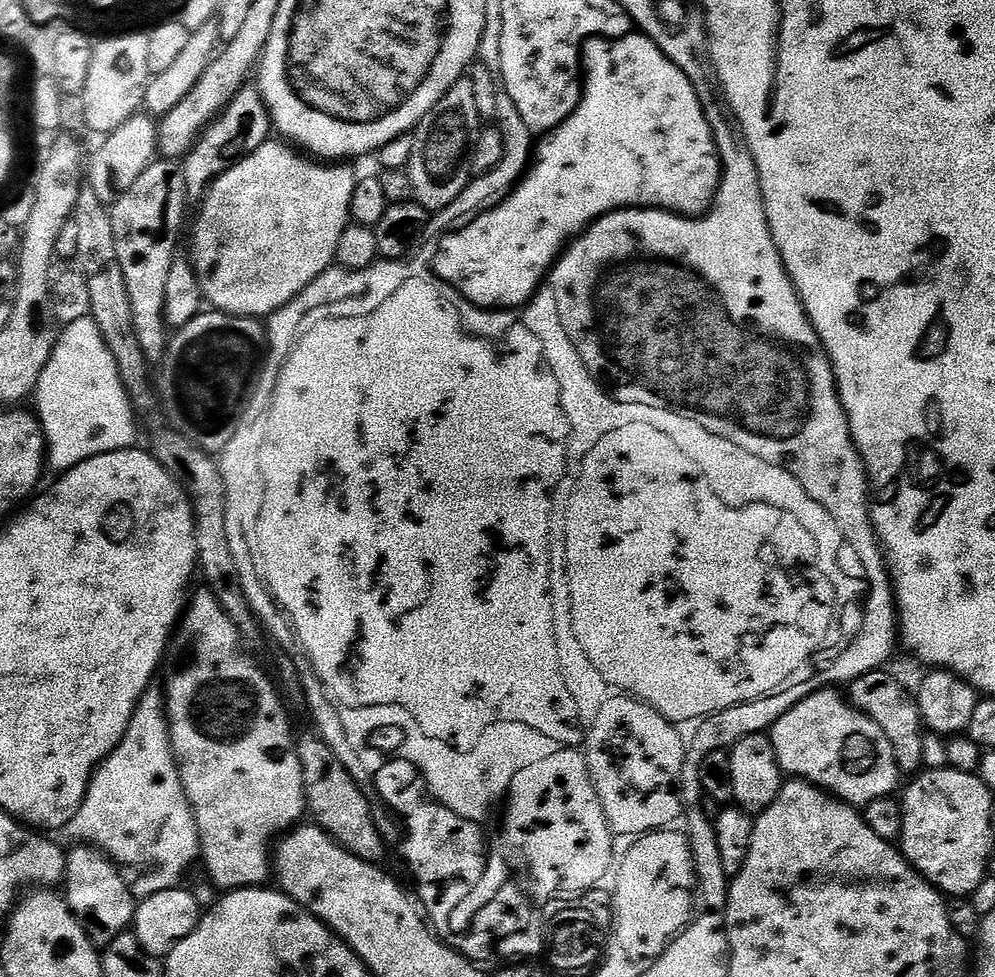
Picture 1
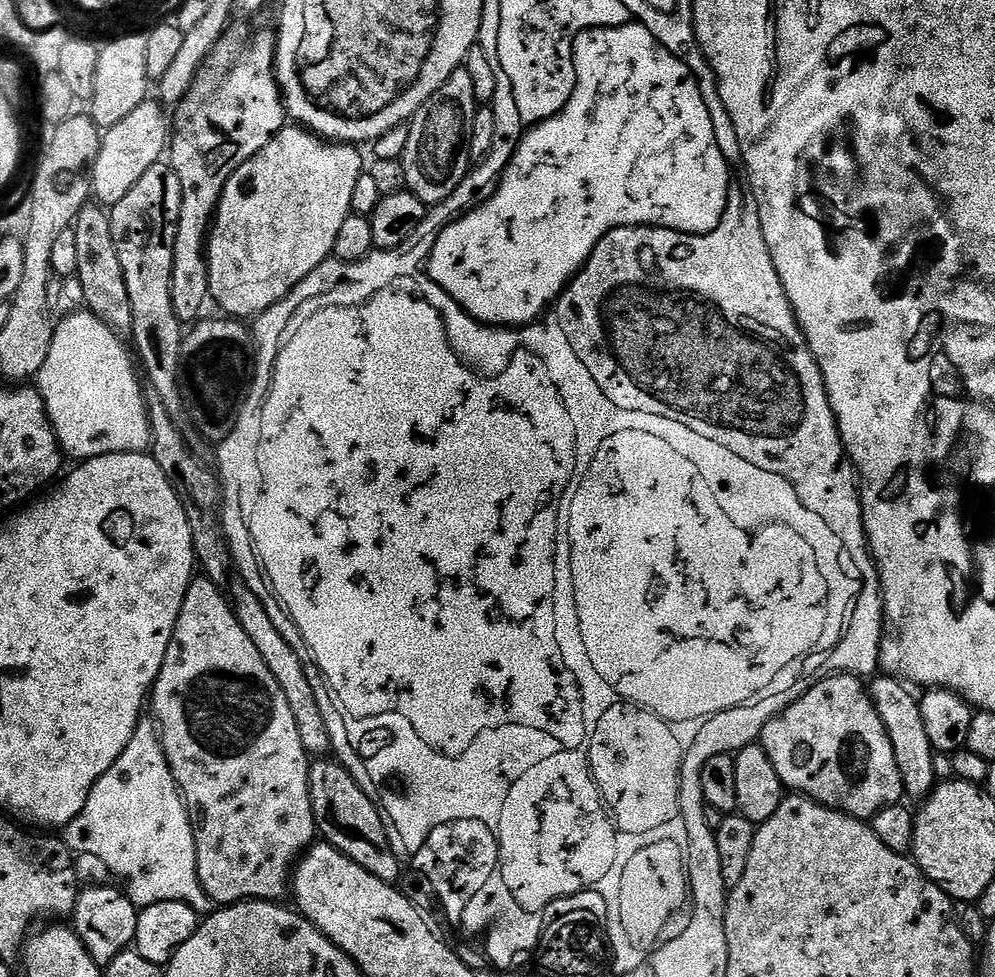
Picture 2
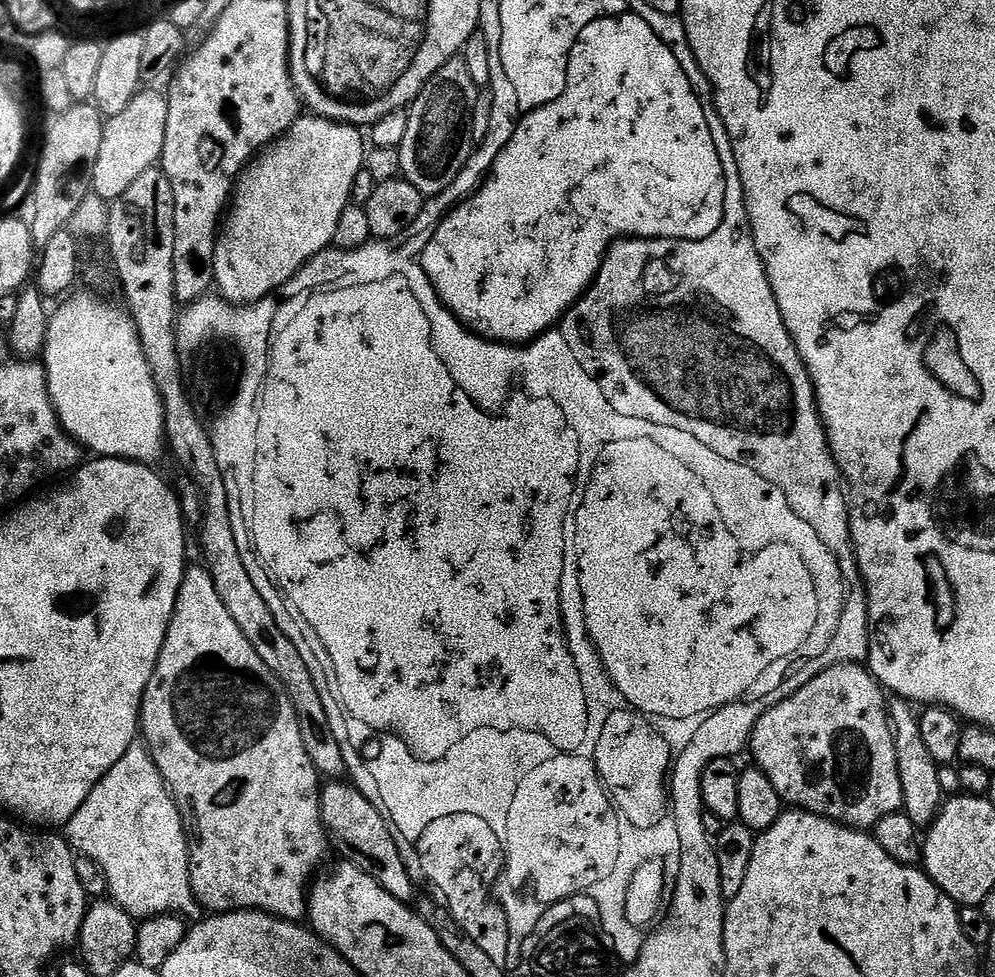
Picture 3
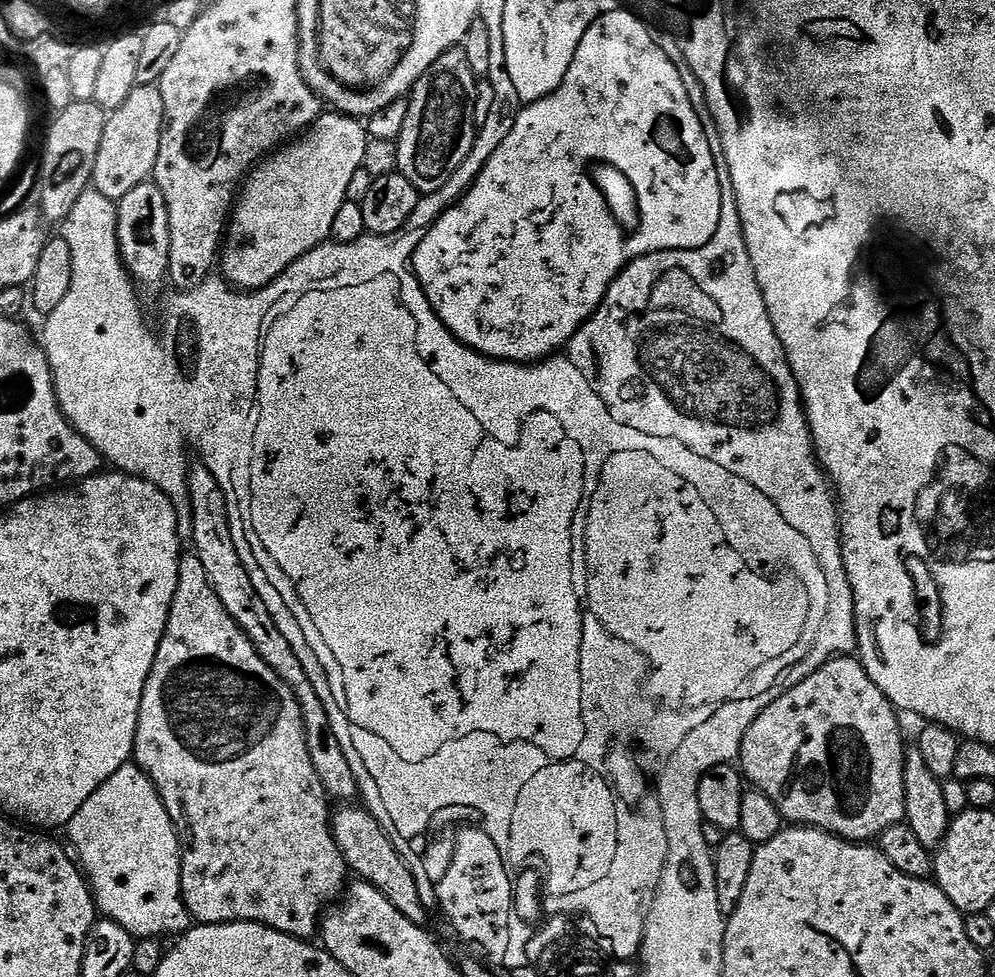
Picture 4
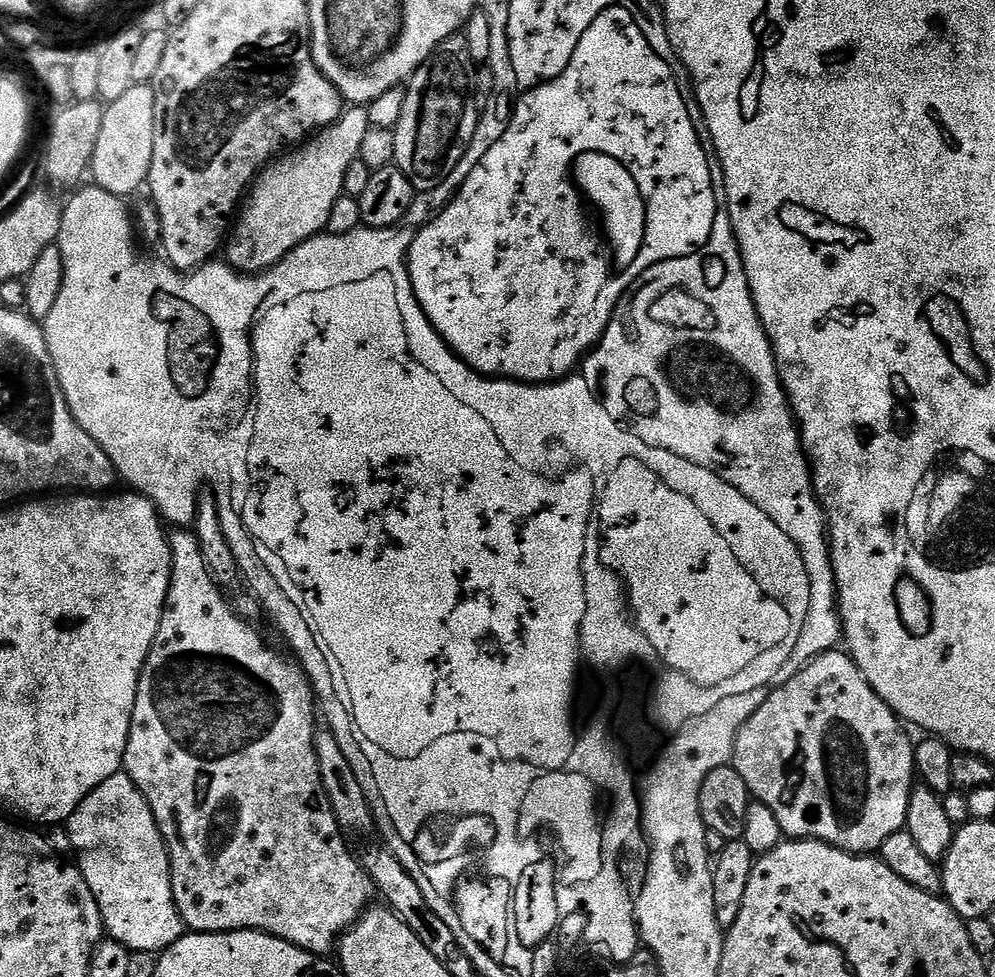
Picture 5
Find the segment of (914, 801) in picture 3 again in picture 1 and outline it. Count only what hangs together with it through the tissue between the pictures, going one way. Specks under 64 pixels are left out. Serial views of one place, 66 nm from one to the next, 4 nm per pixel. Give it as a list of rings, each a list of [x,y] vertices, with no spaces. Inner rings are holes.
[[[888,670],[867,672],[847,685],[846,696],[859,712],[866,713],[871,720],[878,722],[878,726],[882,726],[886,738],[890,738],[890,746],[901,773],[916,774],[924,768],[924,721],[920,719],[920,707],[916,704],[915,695],[904,689],[904,684],[898,677],[891,676]]]

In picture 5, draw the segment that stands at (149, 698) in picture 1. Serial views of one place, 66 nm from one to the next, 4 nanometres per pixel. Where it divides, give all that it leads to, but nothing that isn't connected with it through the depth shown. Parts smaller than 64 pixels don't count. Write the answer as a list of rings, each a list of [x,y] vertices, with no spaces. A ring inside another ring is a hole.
[[[123,771],[106,778],[102,786],[93,790],[74,810],[72,817],[66,821],[68,840],[76,851],[74,857],[81,874],[86,878],[86,886],[94,894],[94,902],[98,902],[98,910],[102,914],[104,931],[111,939],[126,946],[131,953],[149,952],[159,954],[165,952],[174,942],[178,942],[186,934],[184,919],[174,902],[172,889],[172,863],[168,857],[168,843],[154,814],[150,802],[142,794],[142,790]]]

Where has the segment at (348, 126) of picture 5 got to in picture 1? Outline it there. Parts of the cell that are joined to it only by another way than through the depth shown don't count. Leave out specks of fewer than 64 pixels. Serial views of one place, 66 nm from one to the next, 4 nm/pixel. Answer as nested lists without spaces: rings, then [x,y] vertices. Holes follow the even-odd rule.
[[[269,138],[265,140],[258,150],[251,152],[249,156],[244,156],[231,168],[227,168],[216,181],[208,187],[199,201],[200,213],[196,216],[196,225],[192,228],[192,256],[190,263],[196,277],[200,283],[200,288],[204,291],[204,299],[213,309],[227,312],[233,316],[250,316],[253,318],[268,318],[279,308],[285,308],[292,299],[310,282],[314,282],[333,267],[338,250],[338,238],[342,238],[342,230],[346,230],[350,223],[350,198],[354,198],[358,173],[344,162],[321,162],[315,158],[309,158],[301,154],[291,143],[280,138]]]

